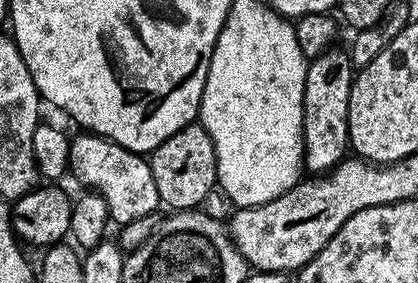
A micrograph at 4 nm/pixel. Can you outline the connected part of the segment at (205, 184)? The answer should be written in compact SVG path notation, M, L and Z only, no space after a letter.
M198 122L188 124L178 130L178 134L166 138L166 142L150 153L148 165L154 174L154 186L158 186L161 205L169 204L172 210L199 209L212 188L214 192L217 187L214 142Z

